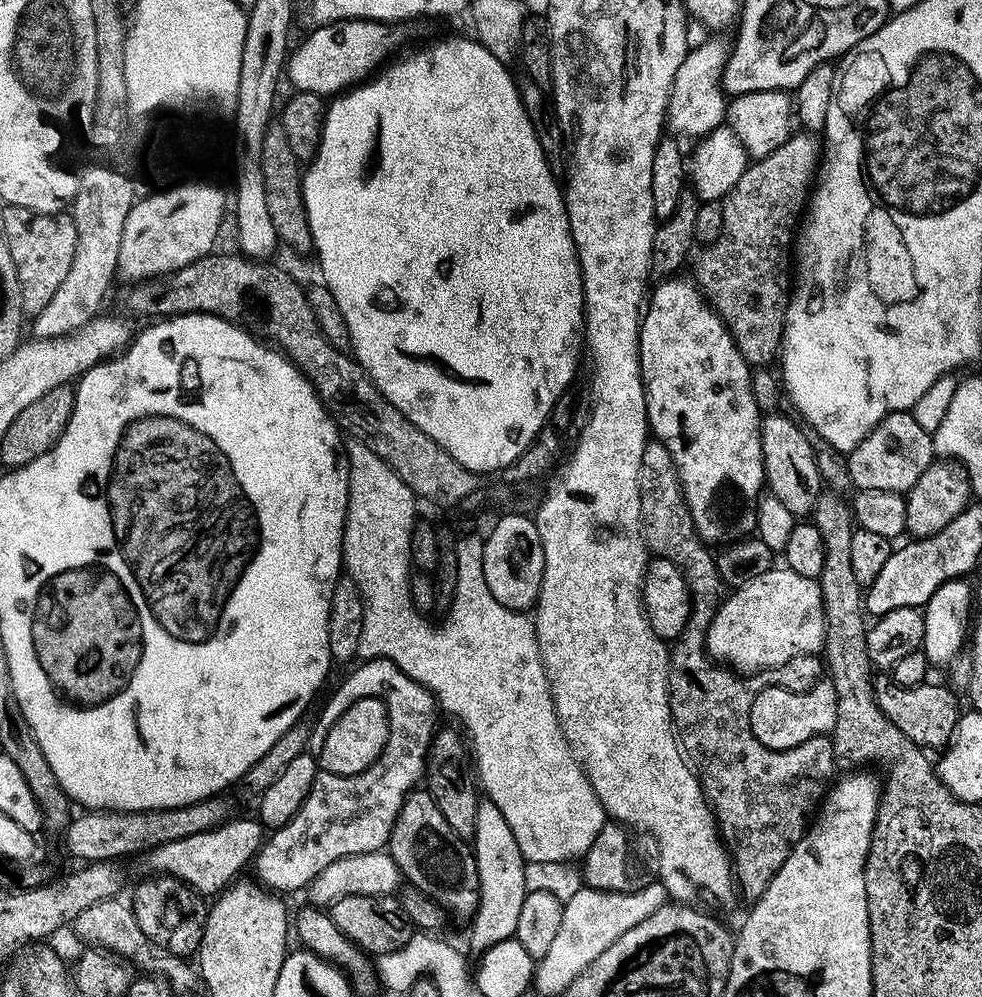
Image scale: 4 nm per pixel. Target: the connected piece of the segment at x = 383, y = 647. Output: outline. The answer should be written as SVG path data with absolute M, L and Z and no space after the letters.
M356 440L351 446L348 446L346 455L348 458L348 506L347 520L344 523L344 554L342 562L346 567L347 575L351 576L352 580L358 584L360 593L363 596L362 642L356 651L357 657L361 661L385 659L397 664L406 675L424 685L436 697L437 701L442 705L443 711L445 708L446 711L453 712L464 723L465 729L463 728L463 731L470 741L470 752L474 757L474 772L478 777L481 789L500 808L504 818L508 820L508 824L526 862L575 861L579 857L580 850L587 850L593 844L595 838L601 832L602 826L607 823L608 815L556 713L556 707L552 701L552 687L548 685L548 675L542 662L541 648L538 646L535 621L527 613L519 609L502 606L494 598L494 594L490 593L490 588L486 582L484 583L484 596L480 596L480 598L464 598L464 602L458 602L456 608L450 608L450 611L439 621L441 623L436 626L428 621L428 618L413 606L410 583L412 570L410 540L412 529L416 523L416 516L414 516L415 493L412 488L402 482L401 476L384 459L374 454L363 442Z

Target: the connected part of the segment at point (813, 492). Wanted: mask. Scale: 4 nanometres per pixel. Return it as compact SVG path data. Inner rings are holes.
M765 415L760 426L766 488L778 498L778 502L782 502L782 506L786 506L786 510L792 512L793 517L804 518L811 513L816 498L822 491L818 464L801 425L795 424L788 416L778 415Z

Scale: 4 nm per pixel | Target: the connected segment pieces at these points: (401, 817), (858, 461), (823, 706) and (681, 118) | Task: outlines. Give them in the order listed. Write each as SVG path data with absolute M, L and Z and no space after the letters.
M416 790L404 801L386 848L409 885L431 896L452 916L472 918L479 906L478 870L473 849L452 828L453 821L440 813L432 797Z
M911 411L889 412L858 442L853 452L847 453L849 474L859 490L882 490L907 494L928 467L934 463L933 433L922 430Z
M830 678L817 679L807 690L764 687L750 704L750 728L768 749L792 749L812 737L829 735L838 718L837 690Z
M719 37L689 49L686 58L678 68L668 97L667 125L678 132L702 138L721 127L727 117L728 98L722 87L722 74L728 60L730 48Z

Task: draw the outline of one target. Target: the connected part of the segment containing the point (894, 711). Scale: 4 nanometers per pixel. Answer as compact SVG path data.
M880 674L873 679L872 690L876 705L886 719L913 744L925 749L943 749L955 730L956 722L962 715L962 707L956 699L957 693L951 687L925 682L913 688L893 684L887 675Z

